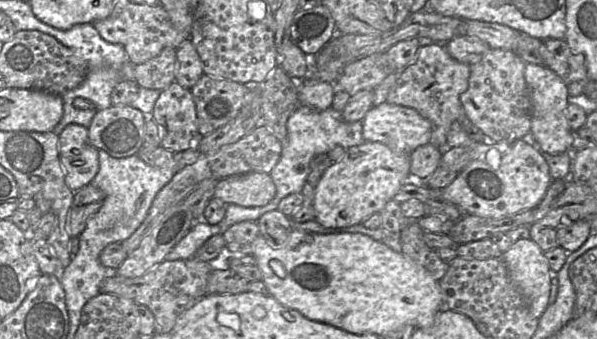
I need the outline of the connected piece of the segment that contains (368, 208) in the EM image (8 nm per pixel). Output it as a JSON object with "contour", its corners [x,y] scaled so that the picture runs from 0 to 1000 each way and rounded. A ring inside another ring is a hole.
{"contour":[[[611,419],[605,428],[588,434],[581,440],[578,457],[568,478],[561,478],[548,499],[543,510],[541,522],[534,534],[529,549],[528,578],[524,590],[524,614],[528,619],[528,652],[536,658],[539,667],[546,673],[573,673],[585,670],[598,661],[606,661],[615,643],[623,637],[625,631],[637,628],[638,619],[645,611],[645,605],[658,590],[663,569],[670,560],[670,555],[678,543],[678,525],[687,513],[687,454],[663,448],[653,440],[650,431],[635,422],[635,419]]]}

